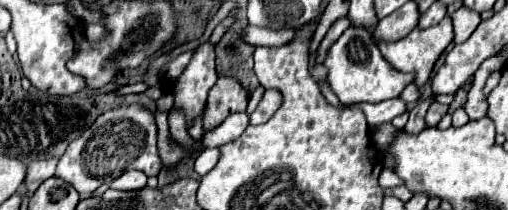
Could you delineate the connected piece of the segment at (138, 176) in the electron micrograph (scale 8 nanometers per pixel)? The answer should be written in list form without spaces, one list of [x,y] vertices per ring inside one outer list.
[[[127,171],[127,175],[121,175],[119,179],[115,179],[111,187],[117,191],[139,191],[147,187],[147,175],[143,175],[141,171]]]

